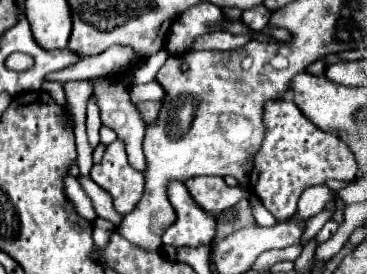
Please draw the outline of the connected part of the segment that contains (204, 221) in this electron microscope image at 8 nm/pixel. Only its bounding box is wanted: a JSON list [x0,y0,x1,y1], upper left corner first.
[162,180,216,248]

